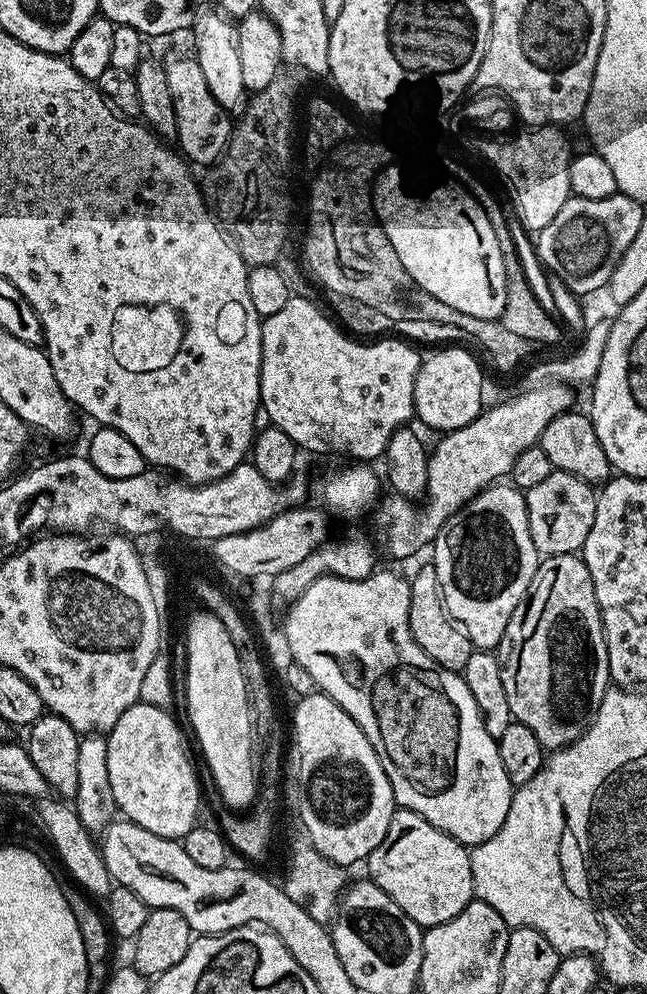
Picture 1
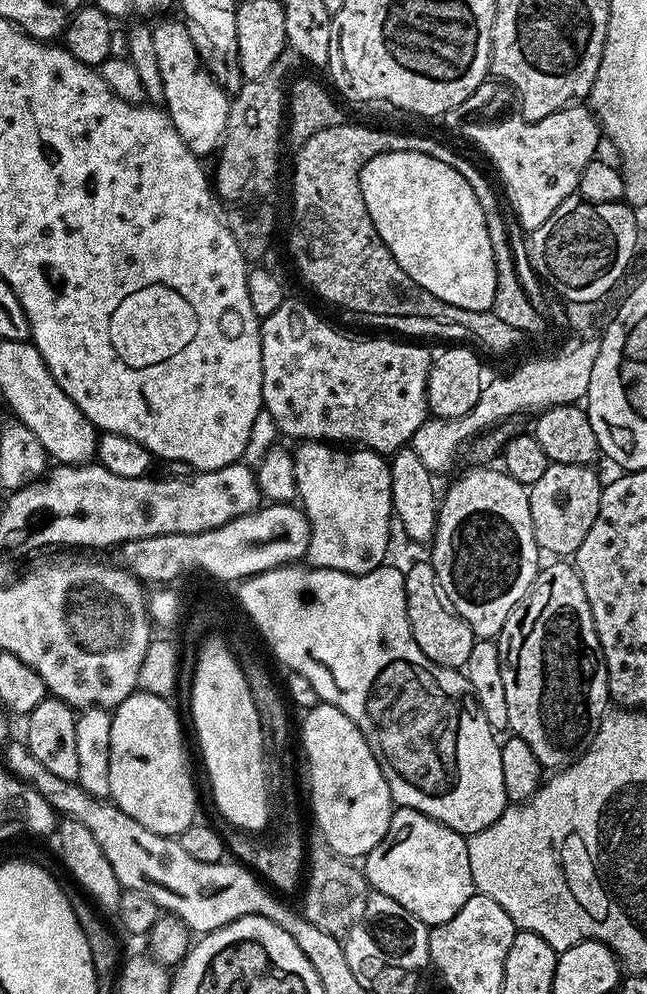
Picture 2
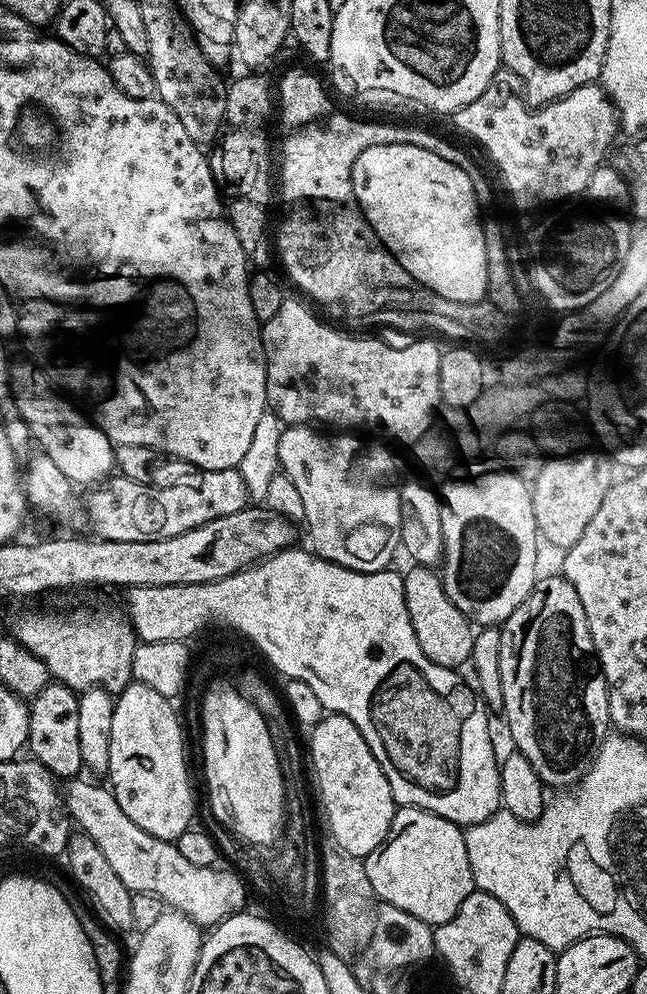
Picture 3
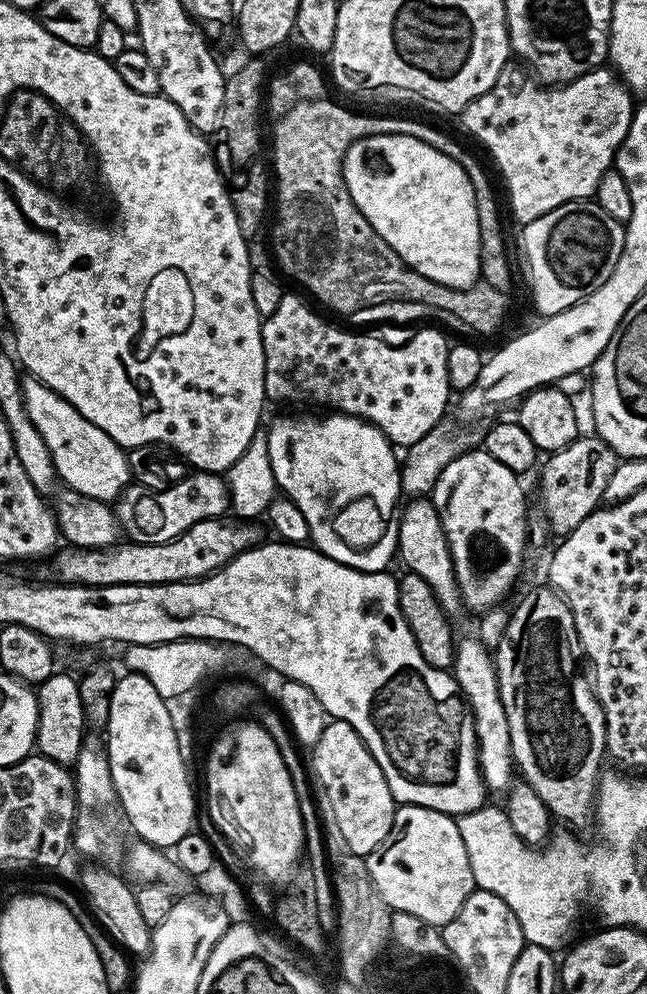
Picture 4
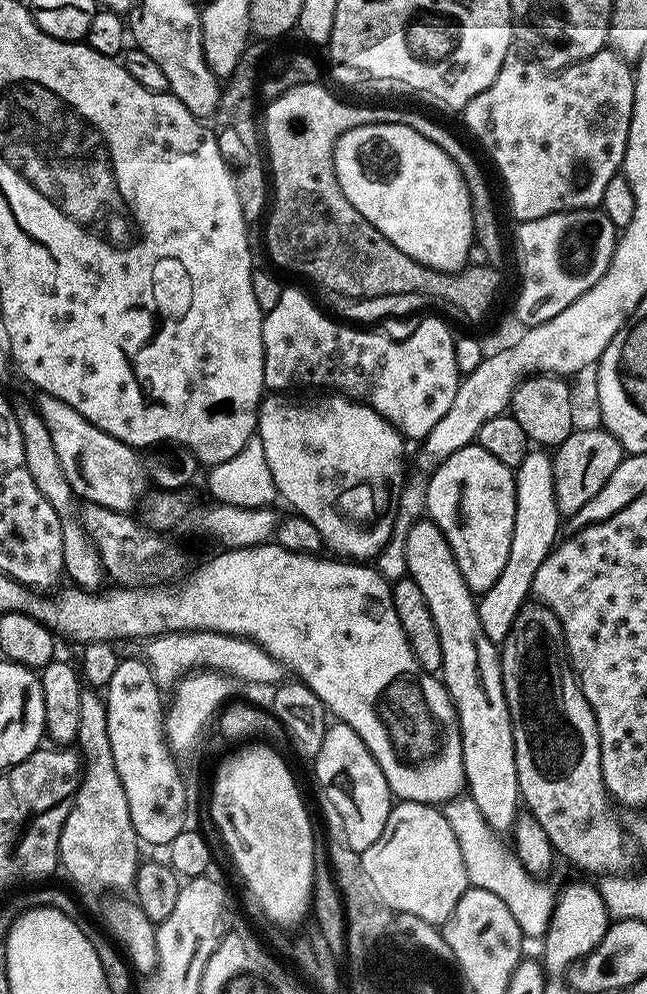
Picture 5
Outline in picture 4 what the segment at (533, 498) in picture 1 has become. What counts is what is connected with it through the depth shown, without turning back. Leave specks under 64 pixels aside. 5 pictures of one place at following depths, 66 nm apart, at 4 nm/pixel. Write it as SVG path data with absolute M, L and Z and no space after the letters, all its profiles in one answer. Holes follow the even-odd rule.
M595 434L581 435L570 446L551 453L539 469L540 500L544 503L542 512L553 533L567 534L582 522L590 513L601 507L603 491L618 463L616 451Z

